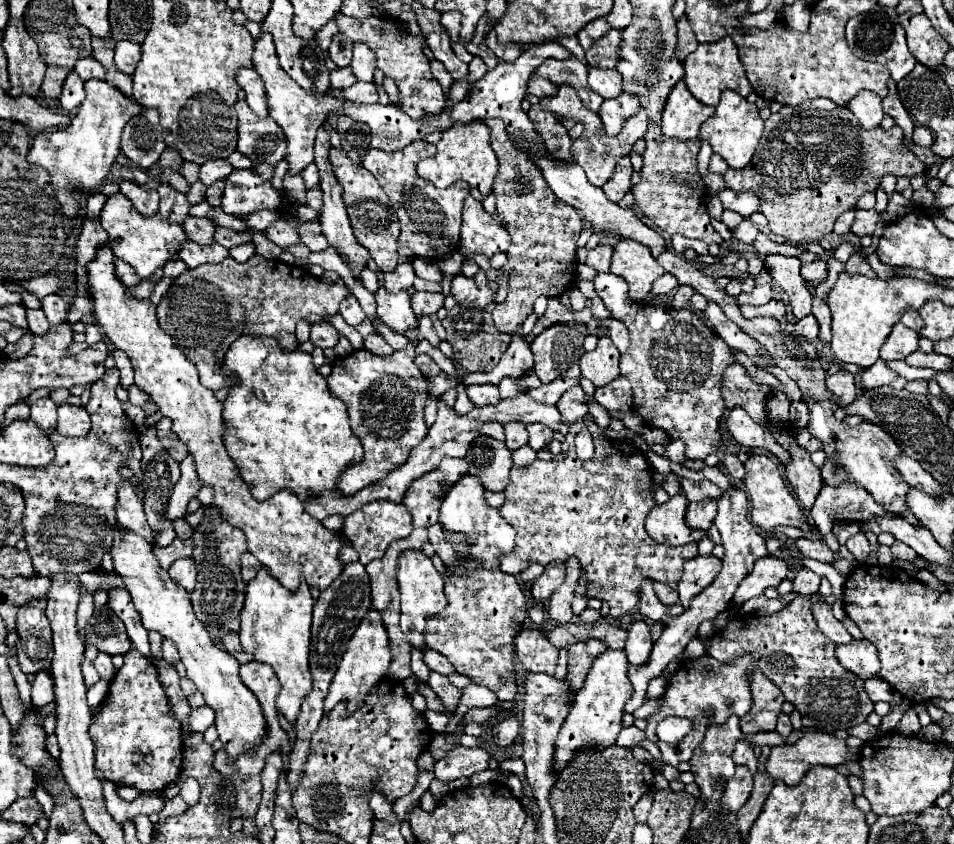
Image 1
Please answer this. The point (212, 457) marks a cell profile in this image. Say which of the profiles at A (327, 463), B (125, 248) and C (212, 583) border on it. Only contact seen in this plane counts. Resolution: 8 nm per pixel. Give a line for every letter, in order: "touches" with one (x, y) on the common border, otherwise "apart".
A: touches (239, 470)
B: touches (111, 250)
C: touches (233, 525)

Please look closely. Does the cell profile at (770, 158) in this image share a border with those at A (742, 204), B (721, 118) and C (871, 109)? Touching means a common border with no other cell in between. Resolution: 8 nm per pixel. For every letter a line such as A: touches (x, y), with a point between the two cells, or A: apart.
A: touches (747, 191)
B: touches (742, 167)
C: touches (859, 122)

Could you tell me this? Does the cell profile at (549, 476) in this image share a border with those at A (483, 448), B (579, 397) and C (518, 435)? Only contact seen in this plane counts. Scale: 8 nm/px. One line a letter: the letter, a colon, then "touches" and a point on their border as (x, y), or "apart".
A: touches (508, 479)
B: touches (577, 421)
C: apart

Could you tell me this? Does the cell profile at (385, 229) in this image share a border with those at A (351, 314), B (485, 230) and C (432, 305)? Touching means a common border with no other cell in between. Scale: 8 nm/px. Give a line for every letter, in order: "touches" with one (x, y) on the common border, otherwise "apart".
A: apart
B: apart
C: apart

